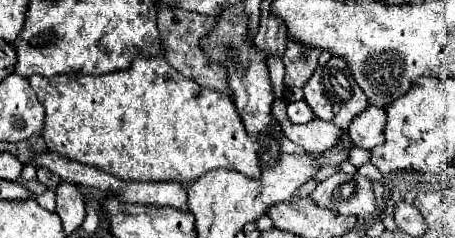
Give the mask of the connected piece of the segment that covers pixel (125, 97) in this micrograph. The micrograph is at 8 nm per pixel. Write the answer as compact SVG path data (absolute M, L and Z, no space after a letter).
M163 54L155 58L137 56L129 70L105 76L31 76L29 82L45 108L43 140L49 152L101 168L121 180L175 180L187 184L213 168L237 170L247 178L261 178L259 144L247 136L231 98L201 88L197 82L177 74L177 70L165 62Z

